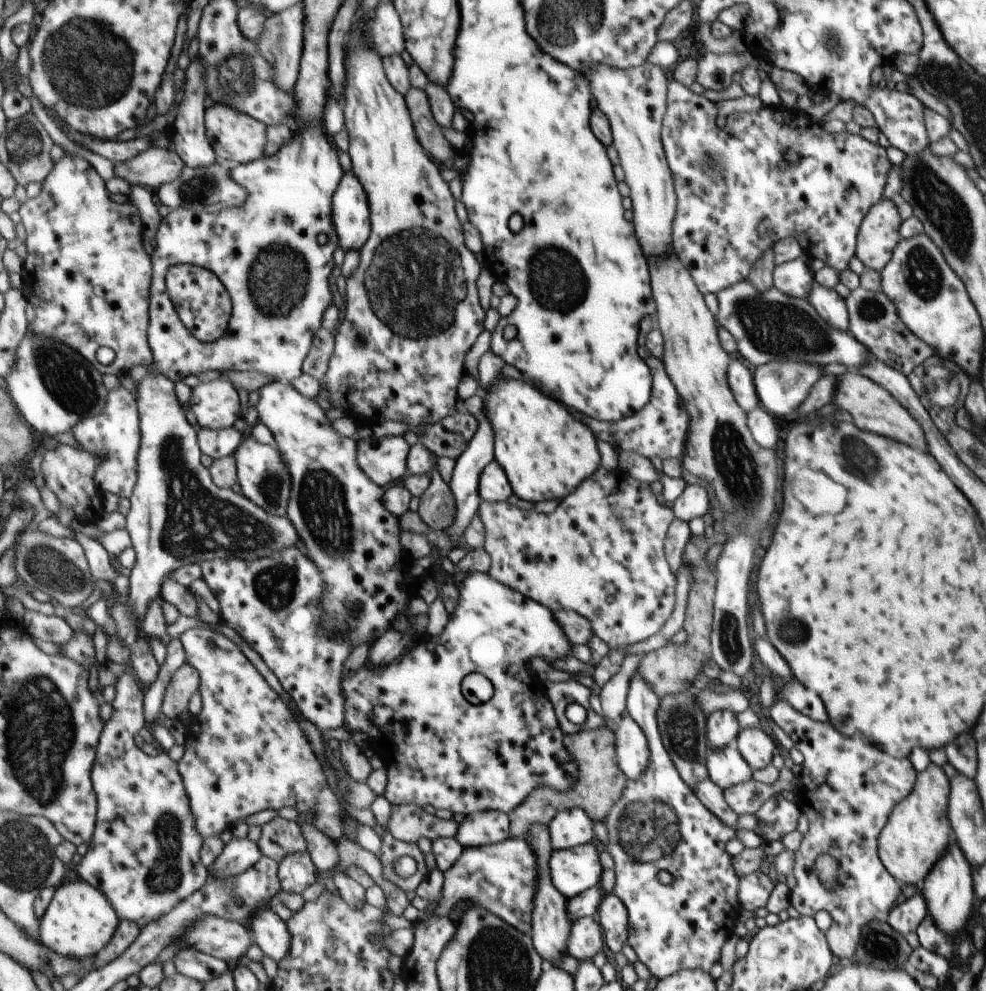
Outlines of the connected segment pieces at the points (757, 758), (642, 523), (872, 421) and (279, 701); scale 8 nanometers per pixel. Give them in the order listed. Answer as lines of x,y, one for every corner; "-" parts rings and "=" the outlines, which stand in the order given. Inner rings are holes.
760,726
742,728
736,747
753,770
768,768
774,756
774,742
=
604,467
597,469
598,476
590,476
572,495
566,496
564,500
559,501
556,509
551,514
536,512
532,506
528,510
524,510
506,501
498,503
482,501
477,512
480,512
478,516
480,516
485,528
484,549
491,556
491,567
488,569
488,573
491,577
494,577
494,580
509,585
510,588
522,593
522,596
530,597
532,600
537,601
538,604
543,604
546,608
550,608
556,613
561,610
578,612
580,616
584,616
586,620
590,621
594,634
604,640
610,649
625,648
636,642
642,642
642,640
650,638
652,634
659,632
666,620
670,618
672,610
674,610
676,574
672,572
666,560
664,542
666,542
668,528
670,528
670,524
674,522
677,516
672,508
664,504
661,496
653,492
653,486
650,483
640,482
628,476
628,474
622,474
622,478
614,478
614,476
604,478
-
612,484
614,484
614,490
612,492
608,490
608,494
604,496
604,492
606,492
604,488
610,488
=
847,370
843,375
838,376
836,386
838,388
834,392
834,404
838,409
849,412
853,423
859,429
878,433
892,440
901,441
902,444
910,445
912,448
922,449
922,452
928,452
929,442
921,422
882,385
876,384
870,377
862,376
854,370
=
213,625
194,626
181,636
181,640
187,650
188,663
198,668
201,674
200,692
204,698
204,710
187,727
188,742
179,763
193,801
198,830
205,836
205,840
222,836
238,821
242,823
251,814
262,810
278,811
284,806
292,806
300,813
312,812
313,824
320,831
334,841
344,838
344,807
328,784
328,776
322,768
322,761
314,752
312,742
281,693
266,680
242,647
225,634
219,633

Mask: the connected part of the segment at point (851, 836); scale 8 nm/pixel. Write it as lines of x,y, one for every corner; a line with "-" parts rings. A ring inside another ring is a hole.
777,700
774,703
770,708
770,717
790,736
794,746
804,756
802,773
798,777
798,798
795,803
801,814
808,819
810,828
803,835
800,848
794,852
793,874
796,886
789,892
790,904
802,916
815,916
818,911
826,910
832,917
832,924
826,931
826,936
829,937
834,956
838,956
841,960
850,960
856,954
862,926
866,926
872,920
886,923
889,919
888,910
893,910
894,902
900,894
900,886
896,884
896,879
884,868
878,856
878,836
886,826
892,810
906,796
913,794
919,772
916,772
908,758
892,757
874,745
864,744
862,740
846,736
832,723
804,716
784,700
-
820,854
829,854
838,860
840,865
838,882
834,884
834,888
826,888
825,882
821,881
818,868
814,868
816,858

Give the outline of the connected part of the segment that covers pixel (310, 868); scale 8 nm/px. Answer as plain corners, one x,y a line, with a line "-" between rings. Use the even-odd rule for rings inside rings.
308,850
290,854
280,864
280,880
284,891
302,895
318,882
319,870

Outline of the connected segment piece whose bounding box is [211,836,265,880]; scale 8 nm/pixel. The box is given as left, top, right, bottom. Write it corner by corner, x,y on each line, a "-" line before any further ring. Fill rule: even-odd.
249,836
246,839
232,839
226,845
223,856
211,867
211,874
222,880
244,874
256,866
264,855
261,844
254,842

